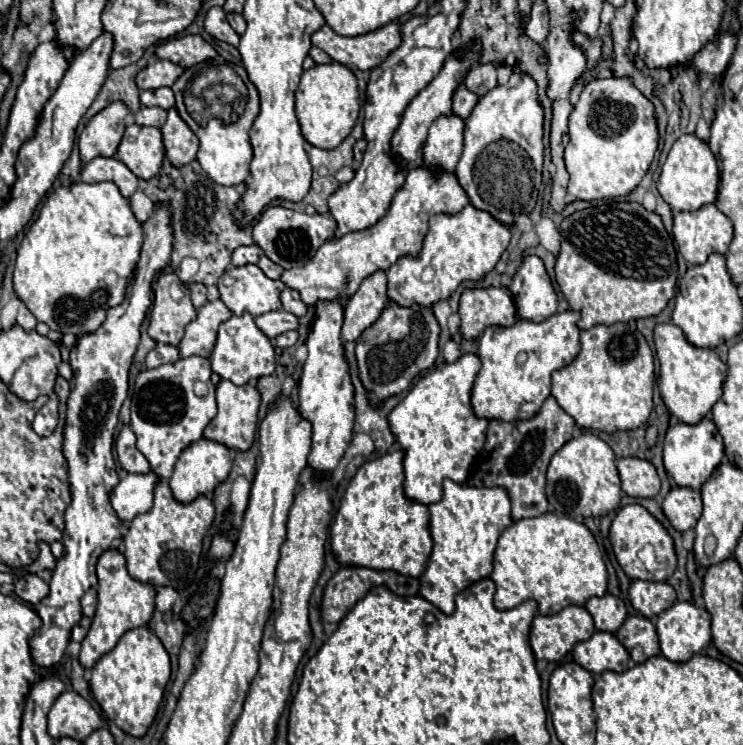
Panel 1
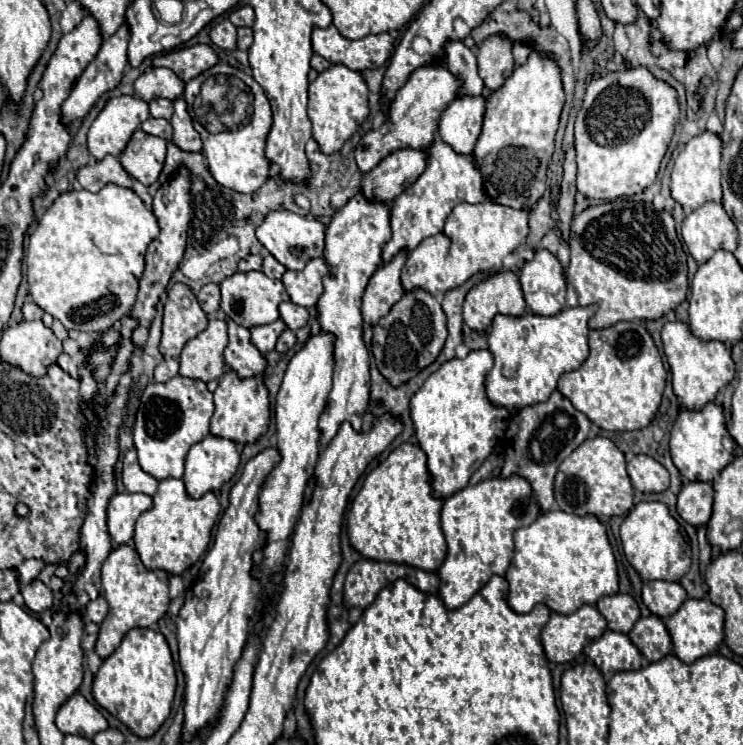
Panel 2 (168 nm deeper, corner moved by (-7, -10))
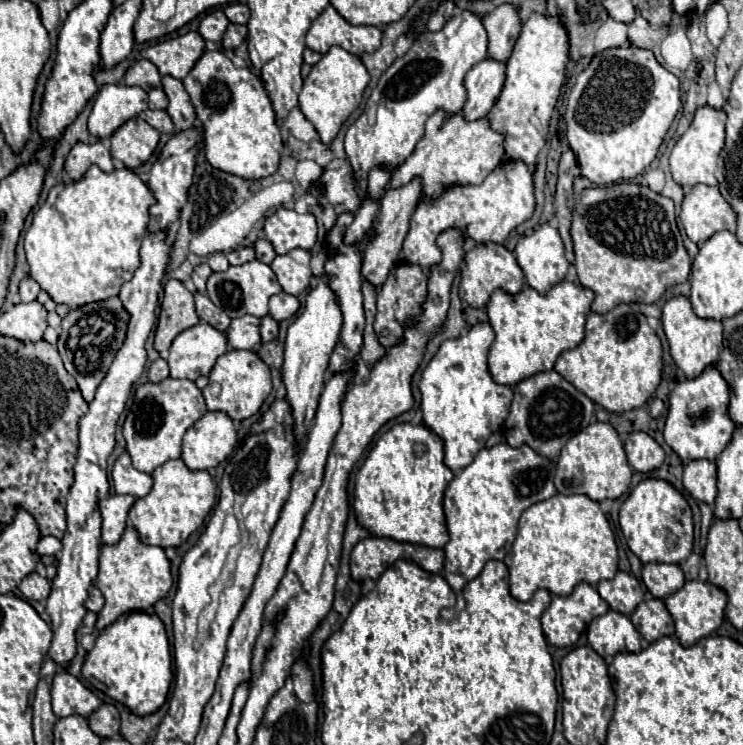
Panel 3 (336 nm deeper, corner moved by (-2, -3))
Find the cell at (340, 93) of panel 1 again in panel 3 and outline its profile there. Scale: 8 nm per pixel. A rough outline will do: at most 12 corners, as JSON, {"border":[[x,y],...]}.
{"border":[[332,47],[304,79],[300,111],[332,143],[370,75]]}

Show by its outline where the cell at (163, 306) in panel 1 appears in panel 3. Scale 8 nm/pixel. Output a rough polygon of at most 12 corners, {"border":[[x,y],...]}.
{"border":[[164,285],[154,349],[166,355],[174,337],[200,321],[194,295]]}

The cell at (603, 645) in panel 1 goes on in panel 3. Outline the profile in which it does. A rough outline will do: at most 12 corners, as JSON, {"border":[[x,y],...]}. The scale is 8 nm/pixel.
{"border":[[622,613],[588,625],[600,657],[642,651],[642,637]]}

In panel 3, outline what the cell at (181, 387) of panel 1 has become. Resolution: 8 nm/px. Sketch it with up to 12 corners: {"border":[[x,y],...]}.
{"border":[[190,379],[144,383],[124,421],[134,467],[180,459],[206,413]]}

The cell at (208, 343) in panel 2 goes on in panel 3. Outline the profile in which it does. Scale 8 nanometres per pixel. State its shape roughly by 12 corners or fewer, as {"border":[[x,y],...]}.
{"border":[[208,323],[182,331],[170,347],[170,377],[208,375],[228,351]]}

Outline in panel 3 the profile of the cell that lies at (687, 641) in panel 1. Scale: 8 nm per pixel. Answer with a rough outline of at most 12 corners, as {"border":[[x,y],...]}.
{"border":[[686,581],[670,595],[676,637],[684,647],[724,621],[726,593]]}

